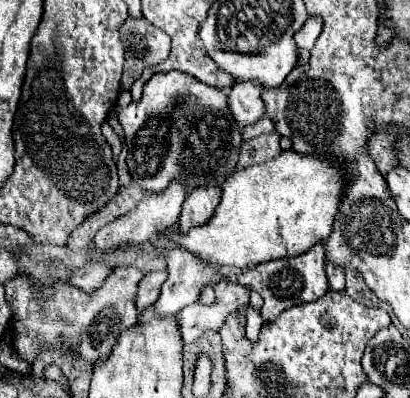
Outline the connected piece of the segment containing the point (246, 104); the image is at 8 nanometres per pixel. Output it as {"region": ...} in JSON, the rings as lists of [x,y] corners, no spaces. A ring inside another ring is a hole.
{"region":[[[240,81],[228,91],[230,109],[240,125],[250,125],[258,121],[266,111],[262,111],[262,85],[258,81]]]}

